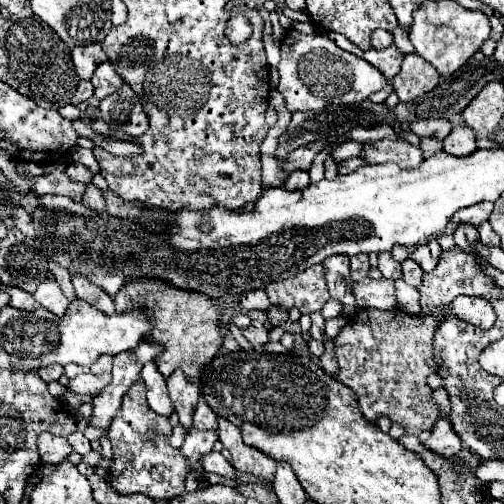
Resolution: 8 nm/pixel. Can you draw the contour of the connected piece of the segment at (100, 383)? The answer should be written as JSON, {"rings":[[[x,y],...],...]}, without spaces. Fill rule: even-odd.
{"rings":[[[80,373],[78,377],[70,379],[70,389],[74,393],[90,393],[96,395],[100,393],[100,389],[104,389],[108,383],[112,381],[110,373],[102,373],[102,375],[94,375],[94,373]]]}

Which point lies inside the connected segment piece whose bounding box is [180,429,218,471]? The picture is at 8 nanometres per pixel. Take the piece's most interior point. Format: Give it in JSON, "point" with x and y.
{"point":[197,443]}

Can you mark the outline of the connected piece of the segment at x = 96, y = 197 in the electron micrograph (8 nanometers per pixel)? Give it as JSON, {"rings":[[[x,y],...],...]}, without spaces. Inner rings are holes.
{"rings":[[[92,183],[88,185],[82,203],[84,203],[86,207],[90,207],[90,209],[106,209],[106,205],[104,205],[104,197],[102,197],[102,191],[100,191],[100,189],[94,189]]]}

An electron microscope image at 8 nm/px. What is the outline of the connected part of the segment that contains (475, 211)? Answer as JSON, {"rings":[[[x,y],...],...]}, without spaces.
{"rings":[[[488,201],[476,203],[476,205],[468,207],[468,209],[460,209],[460,213],[456,213],[456,215],[452,217],[452,223],[454,223],[454,225],[470,223],[470,225],[474,225],[474,227],[480,227],[484,221],[488,221],[492,209],[494,209],[494,205],[488,203]]]}

